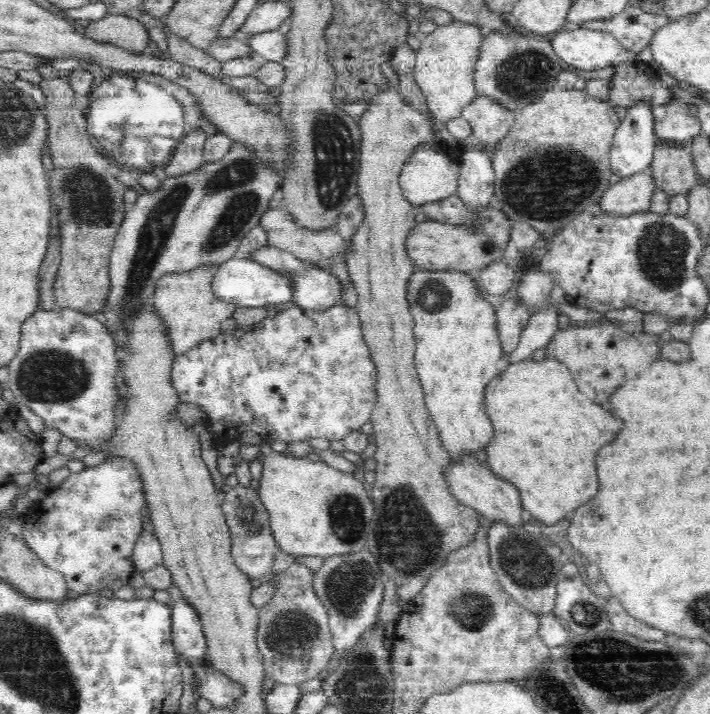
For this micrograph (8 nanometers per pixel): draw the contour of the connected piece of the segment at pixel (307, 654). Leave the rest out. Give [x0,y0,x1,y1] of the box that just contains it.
[257,562,334,685]

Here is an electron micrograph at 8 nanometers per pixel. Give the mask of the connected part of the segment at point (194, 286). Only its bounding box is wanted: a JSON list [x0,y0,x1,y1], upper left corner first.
[152,265,238,357]

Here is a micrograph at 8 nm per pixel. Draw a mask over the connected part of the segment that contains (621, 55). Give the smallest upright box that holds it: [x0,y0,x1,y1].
[550,26,637,70]

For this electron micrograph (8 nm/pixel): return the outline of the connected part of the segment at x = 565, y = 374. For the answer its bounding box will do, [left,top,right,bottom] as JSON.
[485,360,622,525]

